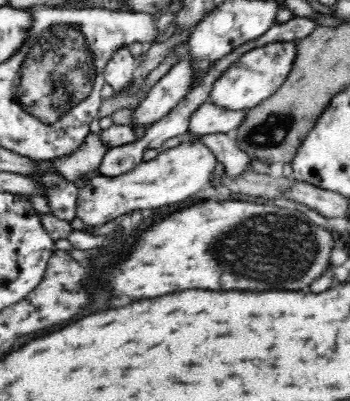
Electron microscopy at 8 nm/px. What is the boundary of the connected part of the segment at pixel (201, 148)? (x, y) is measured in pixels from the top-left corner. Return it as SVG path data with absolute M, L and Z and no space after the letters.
M187 132L189 139L172 148L163 148L151 161L142 161L131 172L116 177L92 175L80 184L76 202L76 218L85 224L101 226L120 214L129 214L137 208L151 210L187 200L208 186L218 160L210 148L202 143L202 136Z

